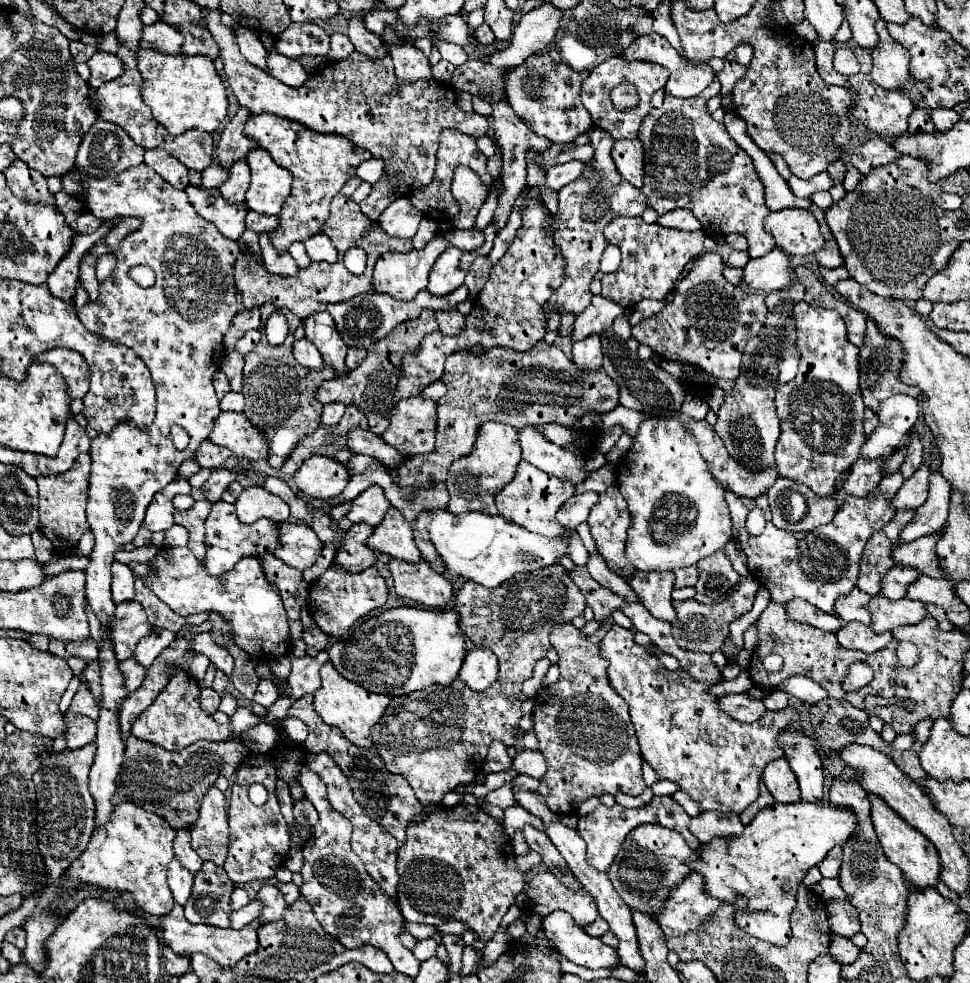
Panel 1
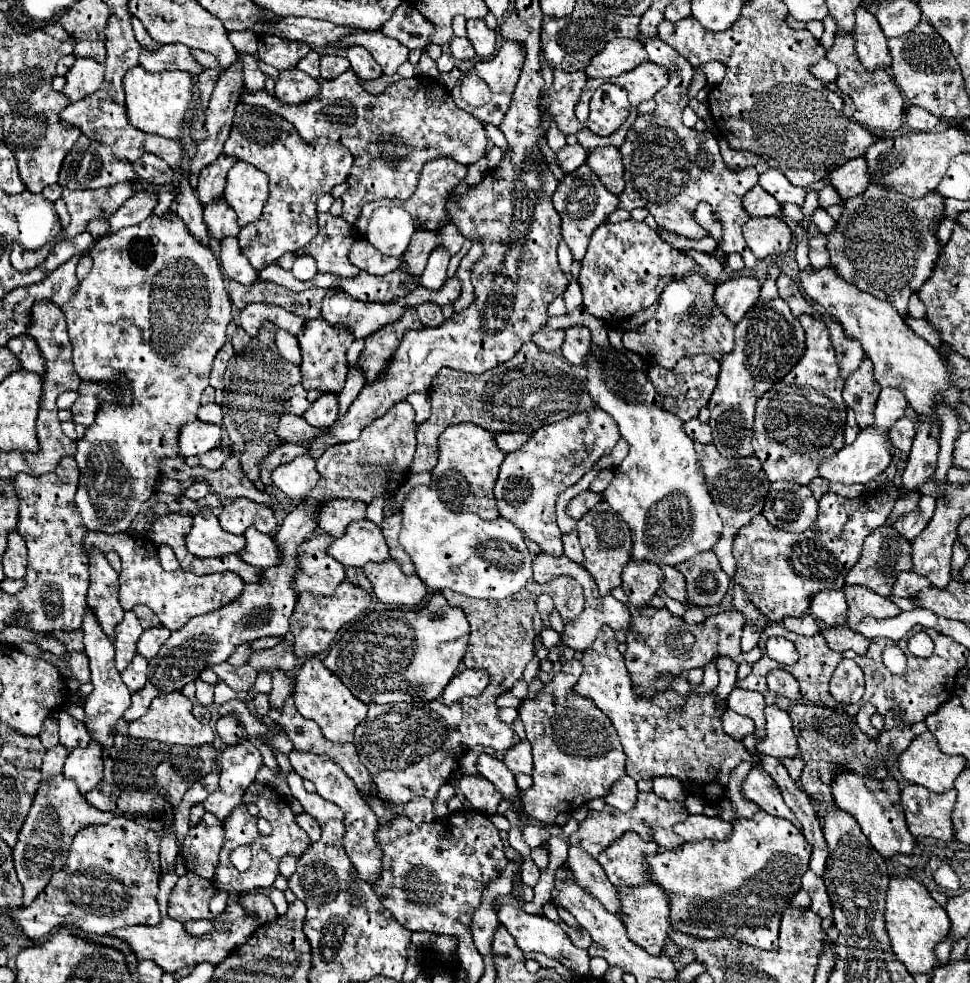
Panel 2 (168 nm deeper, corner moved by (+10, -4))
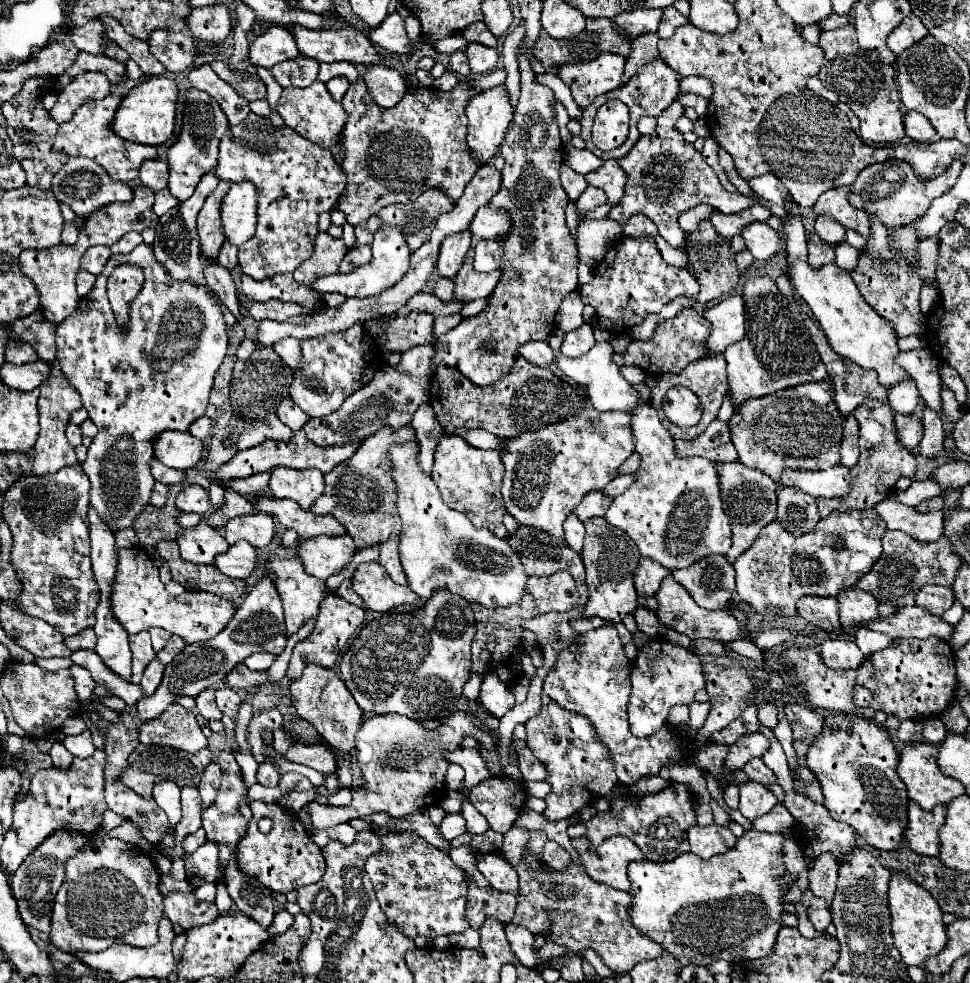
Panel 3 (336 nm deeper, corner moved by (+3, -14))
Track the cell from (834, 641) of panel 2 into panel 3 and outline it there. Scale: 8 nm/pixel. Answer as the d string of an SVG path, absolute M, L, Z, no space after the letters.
M845 638L825 640L821 644L821 656L829 668L837 668L837 670L859 668L865 660L865 656L857 648L857 644L853 640L845 640Z

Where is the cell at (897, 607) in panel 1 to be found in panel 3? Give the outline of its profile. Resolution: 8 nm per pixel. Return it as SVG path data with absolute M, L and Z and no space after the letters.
M857 586L839 592L837 600L839 600L839 616L841 616L843 630L853 630L855 626L863 626L881 616L879 602L873 598L873 594Z

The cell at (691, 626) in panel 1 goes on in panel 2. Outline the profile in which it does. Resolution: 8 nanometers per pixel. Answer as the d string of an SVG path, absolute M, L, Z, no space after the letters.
M630 606L630 630L626 634L626 668L632 678L632 686L638 696L656 696L662 690L668 690L668 684L678 678L684 670L694 666L704 668L716 656L730 656L738 662L754 664L762 658L761 649L757 646L749 653L740 652L740 636L744 628L744 616L738 610L726 610L716 616L710 616L704 626L690 626L682 618L672 616L664 610L644 610Z

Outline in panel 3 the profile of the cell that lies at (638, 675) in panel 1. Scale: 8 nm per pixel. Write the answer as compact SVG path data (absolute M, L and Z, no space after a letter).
M601 626L581 636L579 648L571 648L561 652L555 668L547 674L543 682L543 692L565 710L579 712L587 716L601 740L609 746L615 762L617 778L623 786L633 786L641 778L657 776L663 766L673 766L677 762L689 762L695 754L693 738L679 732L679 728L671 728L669 724L651 734L649 738L637 738L629 730L627 720L627 702L629 702L629 670L631 662L625 656L623 644L615 626Z

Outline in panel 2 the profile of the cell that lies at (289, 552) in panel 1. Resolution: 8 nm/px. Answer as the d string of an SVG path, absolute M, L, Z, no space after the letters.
M250 528L250 530L244 532L244 538L246 538L246 546L240 550L238 556L246 564L264 570L264 568L276 566L280 562L278 546L276 546L276 542L270 536L262 534L262 532L254 530L254 528Z

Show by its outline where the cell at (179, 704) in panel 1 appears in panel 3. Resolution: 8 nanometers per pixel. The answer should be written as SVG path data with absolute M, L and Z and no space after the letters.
M171 704L159 718L141 724L139 742L171 746L185 752L199 752L209 744L197 716L181 704Z

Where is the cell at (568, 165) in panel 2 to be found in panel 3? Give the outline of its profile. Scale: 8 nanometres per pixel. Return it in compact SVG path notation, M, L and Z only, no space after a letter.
M567 146L567 160L565 160L577 174L589 174L593 170L597 170L603 160L599 156L595 156L593 152L589 150L577 150L573 146Z

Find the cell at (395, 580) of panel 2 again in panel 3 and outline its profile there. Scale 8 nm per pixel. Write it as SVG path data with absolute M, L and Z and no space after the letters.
M379 562L359 564L351 580L353 590L365 600L367 608L375 612L389 612L395 606L417 604L421 600L411 588L395 584Z

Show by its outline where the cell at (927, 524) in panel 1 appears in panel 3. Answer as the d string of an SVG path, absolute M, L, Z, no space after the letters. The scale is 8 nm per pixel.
M893 496L881 500L875 512L887 522L889 530L901 530L919 542L933 542L943 536L943 512L917 512L911 506L897 502Z

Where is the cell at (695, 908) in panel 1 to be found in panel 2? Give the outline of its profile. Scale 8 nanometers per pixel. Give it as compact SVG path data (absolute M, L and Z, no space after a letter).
M646 884L646 886L632 886L632 888L626 888L626 890L616 888L616 892L618 892L618 898L620 898L620 920L624 922L628 938L636 946L646 950L648 954L658 956L660 948L664 944L664 938L668 936L668 930L670 930L670 922L668 922L670 902L668 902L664 890L660 890L660 886Z

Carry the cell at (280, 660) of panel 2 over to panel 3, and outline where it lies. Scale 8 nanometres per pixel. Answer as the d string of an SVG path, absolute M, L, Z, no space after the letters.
M239 664L233 672L229 672L229 676L225 678L225 684L235 690L245 690L245 688L263 686L267 684L267 680L269 680L267 672L253 672L245 664Z

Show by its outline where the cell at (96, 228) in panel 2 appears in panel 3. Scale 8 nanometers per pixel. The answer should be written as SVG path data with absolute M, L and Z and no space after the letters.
M129 232L129 234L125 234L117 244L111 244L109 248L111 248L111 252L113 254L125 254L125 252L131 252L137 244L141 244L143 242L143 238L141 238L141 234L139 232Z

